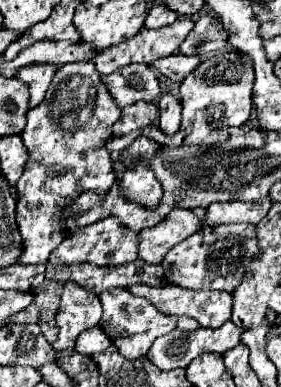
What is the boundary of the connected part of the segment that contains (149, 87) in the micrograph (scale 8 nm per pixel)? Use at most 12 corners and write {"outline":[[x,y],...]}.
{"outline":[[128,64],[102,80],[120,108],[160,94],[146,64]]}

